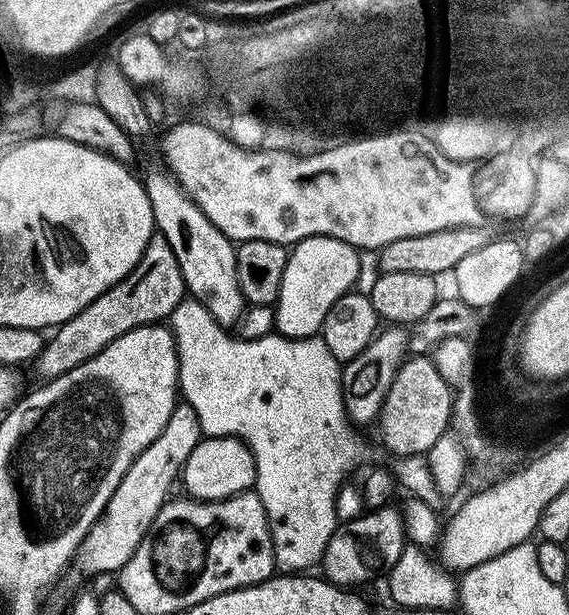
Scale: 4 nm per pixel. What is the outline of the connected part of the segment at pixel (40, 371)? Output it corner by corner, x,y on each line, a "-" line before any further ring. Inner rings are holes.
155,233
147,241
147,249
143,249
143,257
111,289
107,289
91,305
87,305
75,317
52,332
53,335
44,340
43,346
35,360
38,380
57,379
63,373
83,365
91,357
99,354
104,347
111,345
123,333
131,333
131,329
152,327
168,320
177,302
186,294
183,277
177,267
175,252
167,243
167,238

